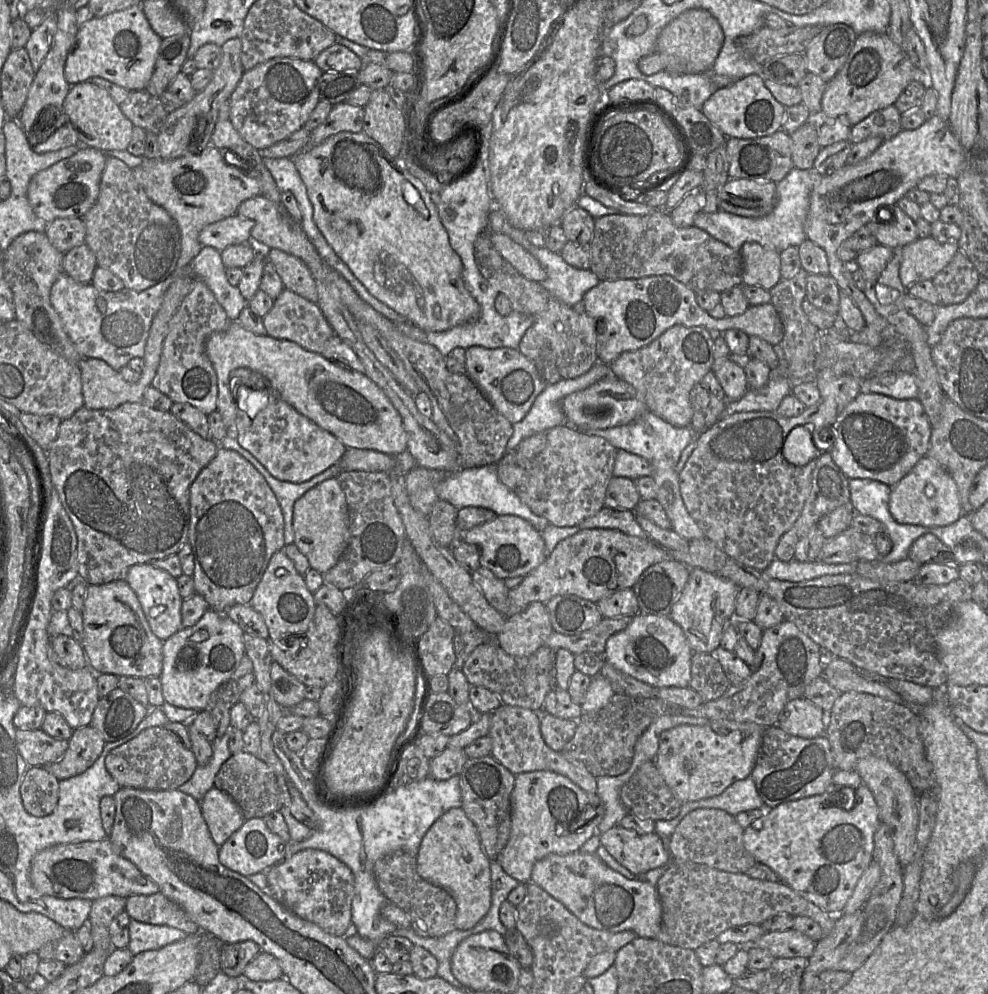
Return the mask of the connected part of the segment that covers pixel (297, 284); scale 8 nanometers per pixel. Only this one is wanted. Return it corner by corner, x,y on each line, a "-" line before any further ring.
267,249
266,260
274,266
285,289
317,303
315,280
301,259
279,249

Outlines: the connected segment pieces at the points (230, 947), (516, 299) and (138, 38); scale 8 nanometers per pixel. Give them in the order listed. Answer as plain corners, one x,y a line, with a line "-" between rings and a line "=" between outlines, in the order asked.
251,940
223,944
220,957
221,972
230,977
240,977
260,952
259,945
=
489,229
478,235
474,243
474,259
481,275
509,299
512,311
525,313
533,318
532,325
523,335
517,349
534,363
546,383
575,378
592,368
597,362
598,333
595,318
561,302
540,282
521,275
495,249
=
135,5
101,18
92,18
77,32
65,66
64,77
70,86
100,77
128,91
145,90
162,39
152,30
141,5

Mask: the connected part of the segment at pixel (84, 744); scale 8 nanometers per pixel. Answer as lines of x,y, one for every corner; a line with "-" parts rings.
91,726
74,730
68,740
68,748
56,762
44,768
59,781
80,775
99,758
106,742

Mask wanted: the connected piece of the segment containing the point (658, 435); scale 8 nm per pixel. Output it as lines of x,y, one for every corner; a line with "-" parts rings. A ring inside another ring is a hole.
650,410
644,411
637,419
619,426
600,431
589,431
604,437
616,449
637,454
650,462
652,478
656,485
656,499
666,512
672,529
687,540
706,538
703,531
687,511
679,488
679,472
676,465
683,449
696,438
696,431
690,426
676,426

